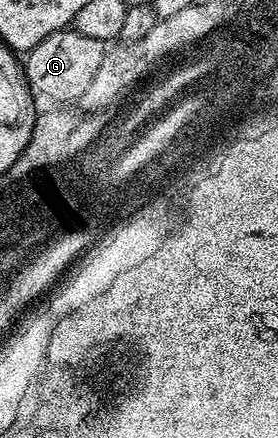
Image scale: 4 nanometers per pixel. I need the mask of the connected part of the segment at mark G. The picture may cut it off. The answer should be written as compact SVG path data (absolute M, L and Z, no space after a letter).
M54 31L45 37L45 41L41 41L41 45L26 52L25 74L32 92L36 96L44 95L45 98L52 99L49 101L55 105L71 105L82 100L85 89L93 85L93 77L97 74L97 69L101 69L101 61L105 61L108 50L108 44L93 37L85 37L80 31Z

